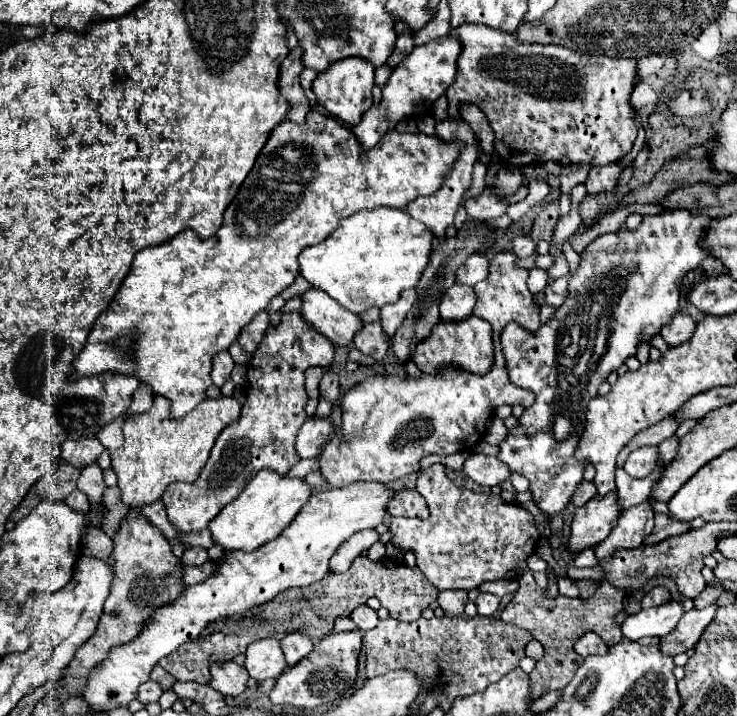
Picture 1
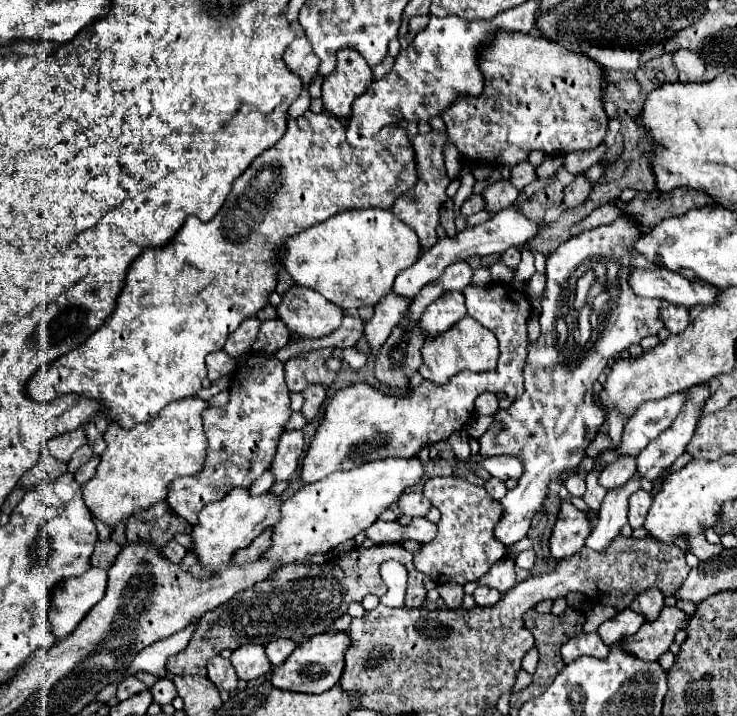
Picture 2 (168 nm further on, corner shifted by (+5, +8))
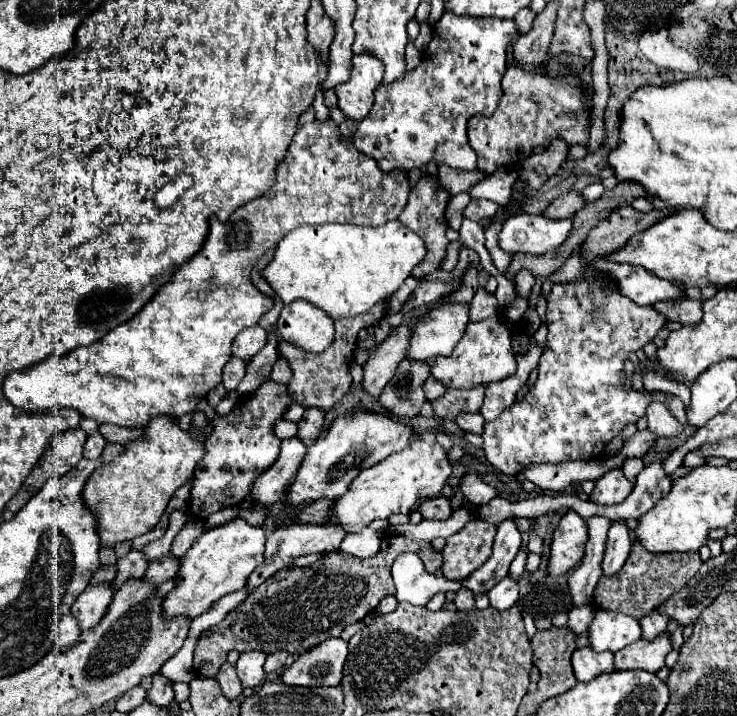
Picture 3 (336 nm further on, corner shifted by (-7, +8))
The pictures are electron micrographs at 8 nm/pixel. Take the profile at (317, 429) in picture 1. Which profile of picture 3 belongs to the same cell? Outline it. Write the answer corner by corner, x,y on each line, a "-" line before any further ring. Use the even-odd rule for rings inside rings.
298,437
284,439
280,445
280,457
272,467
268,467
252,485
252,499
272,505
282,499
288,491
288,485
296,479
296,469
304,459
308,447

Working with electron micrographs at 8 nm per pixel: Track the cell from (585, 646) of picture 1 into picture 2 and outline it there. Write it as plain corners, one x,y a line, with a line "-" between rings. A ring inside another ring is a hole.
578,633
570,641
562,645
562,661
568,665
582,655
590,655
596,659
606,659
610,649
600,641
598,633

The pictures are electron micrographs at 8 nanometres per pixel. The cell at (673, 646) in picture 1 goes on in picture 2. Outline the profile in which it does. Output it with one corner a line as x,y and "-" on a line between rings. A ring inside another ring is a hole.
664,607
656,621
644,623
638,633
622,641
622,649
642,661
656,661
674,641
674,633
686,621
686,615
678,607

